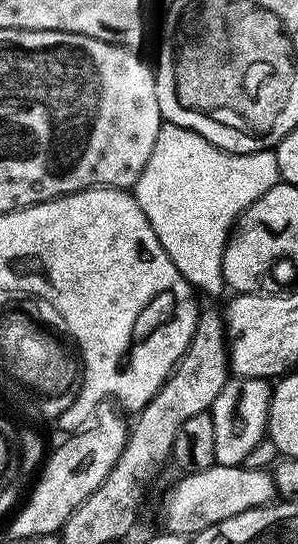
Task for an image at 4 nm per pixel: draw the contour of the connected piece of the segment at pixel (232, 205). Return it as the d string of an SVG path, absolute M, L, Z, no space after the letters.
M164 124L157 132L157 144L153 144L153 152L149 152L149 164L145 164L141 176L136 180L133 193L153 232L157 232L161 248L165 248L169 260L173 260L177 272L181 272L181 276L185 276L188 284L194 286L200 295L219 294L225 290L225 244L235 228L235 223L258 198L265 196L269 188L280 185L280 182L274 149L231 154L228 150L219 150L209 144L209 140L189 128Z

